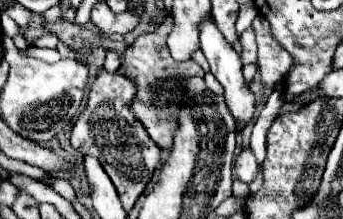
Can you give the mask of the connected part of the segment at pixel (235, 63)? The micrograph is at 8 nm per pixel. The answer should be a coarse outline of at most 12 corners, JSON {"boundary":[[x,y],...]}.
{"boundary":[[211,16],[199,24],[199,46],[225,88],[235,122],[253,120],[241,58]]}

